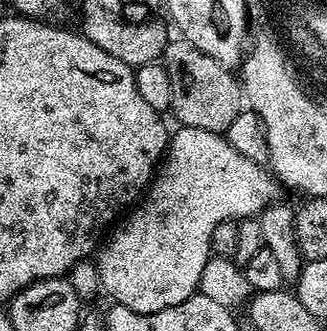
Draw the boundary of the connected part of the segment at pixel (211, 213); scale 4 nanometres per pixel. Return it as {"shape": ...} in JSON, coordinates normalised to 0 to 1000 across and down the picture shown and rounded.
{"shape":[[[547,384],[538,393],[538,402],[532,393],[520,405],[511,429],[511,459],[492,495],[483,502],[474,532],[462,538],[462,553],[450,562],[431,604],[336,695],[333,713],[312,731],[309,749],[297,764],[297,798],[303,828],[309,831],[309,855],[315,858],[312,882],[318,888],[330,885],[343,897],[336,906],[349,918],[394,927],[394,940],[477,946],[480,940],[505,940],[505,927],[541,927],[541,915],[566,915],[566,903],[578,903],[602,882],[615,819],[627,819],[627,795],[651,770],[645,758],[645,725],[651,722],[651,698],[657,689],[673,674],[688,674],[709,662],[789,659],[807,631],[820,631],[826,619],[838,619],[856,604],[853,571],[859,574],[859,559],[826,508],[789,498],[774,480],[749,480],[749,468],[737,468],[737,456],[725,456],[725,444],[713,444],[694,429],[685,405],[654,402],[651,396],[615,396],[612,390],[578,390],[569,384]]]}

